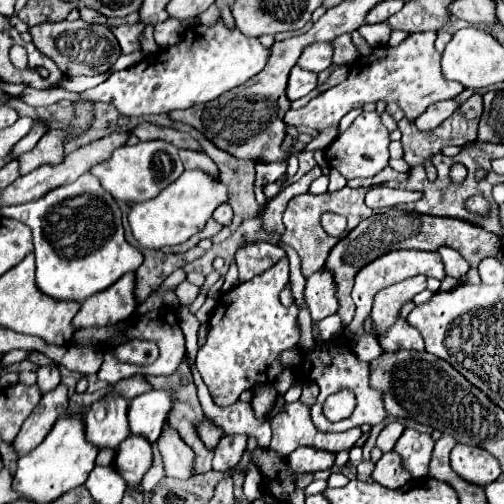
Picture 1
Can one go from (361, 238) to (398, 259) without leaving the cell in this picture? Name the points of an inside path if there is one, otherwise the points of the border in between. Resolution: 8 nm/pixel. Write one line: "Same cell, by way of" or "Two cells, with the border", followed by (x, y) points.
Two cells, with the border (350, 323), (353, 321), (356, 312), (356, 306), (352, 299), (352, 289), (355, 276), (357, 276), (361, 268), (393, 250), (437, 251)

